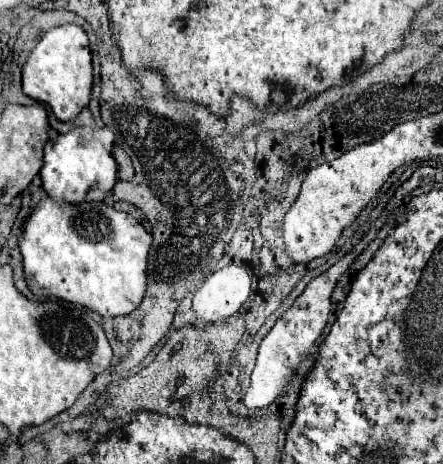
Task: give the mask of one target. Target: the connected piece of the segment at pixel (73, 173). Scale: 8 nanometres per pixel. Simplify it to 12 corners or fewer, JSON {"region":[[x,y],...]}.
{"region":[[92,128],[44,146],[42,188],[60,204],[104,202],[118,164]]}

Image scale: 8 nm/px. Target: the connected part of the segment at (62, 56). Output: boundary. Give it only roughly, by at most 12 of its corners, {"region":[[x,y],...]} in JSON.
{"region":[[46,32],[22,68],[26,96],[74,120],[94,86],[90,40]]}

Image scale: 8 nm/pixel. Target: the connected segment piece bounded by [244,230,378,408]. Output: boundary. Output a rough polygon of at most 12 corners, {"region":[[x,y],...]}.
{"region":[[370,230],[316,276],[260,342],[244,404],[284,392],[328,322],[338,278],[376,238]]}

